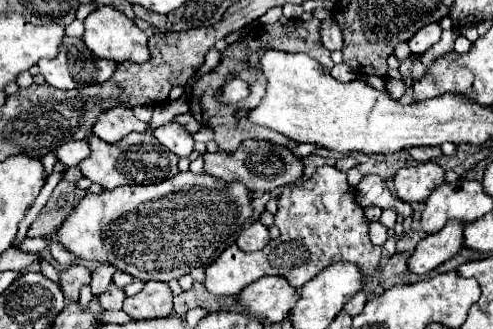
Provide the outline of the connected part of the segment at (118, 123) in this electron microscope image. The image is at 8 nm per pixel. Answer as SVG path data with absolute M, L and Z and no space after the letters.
M115 107L109 111L103 111L97 117L97 123L93 125L93 133L109 143L119 141L123 135L129 135L131 131L145 131L149 125L139 121L129 107Z

